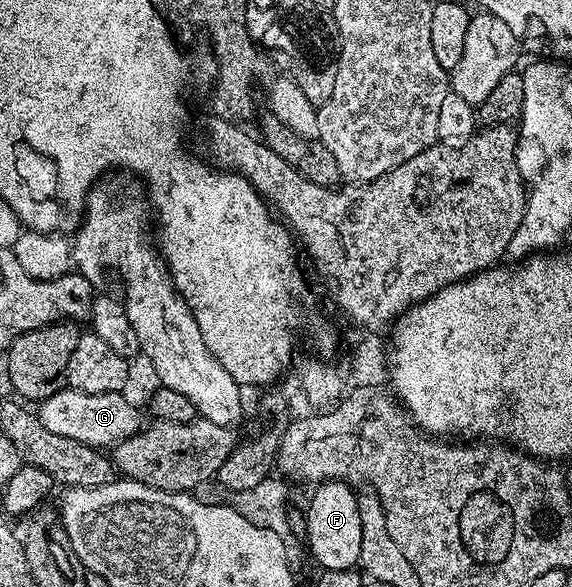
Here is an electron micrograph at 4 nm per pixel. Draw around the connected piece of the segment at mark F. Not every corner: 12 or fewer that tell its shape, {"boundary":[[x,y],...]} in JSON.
{"boundary":[[312,488],[305,539],[318,568],[354,569],[363,525],[358,492]]}

